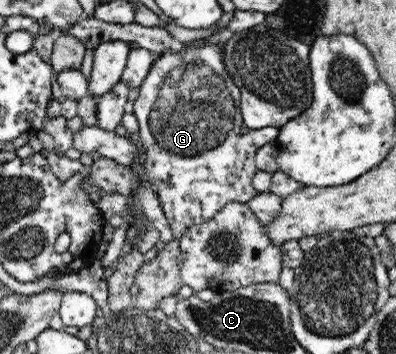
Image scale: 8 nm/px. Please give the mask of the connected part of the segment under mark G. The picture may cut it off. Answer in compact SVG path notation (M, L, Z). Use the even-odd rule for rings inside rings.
M205 45L197 49L185 49L184 51L177 49L157 56L157 60L150 68L149 74L145 77L141 88L139 88L139 92L141 94L139 94L139 98L135 100L135 111L133 114L135 114L139 124L139 141L143 144L145 153L145 166L143 167L143 171L161 205L161 209L163 209L163 213L165 213L167 221L171 225L175 239L181 239L183 234L190 227L209 221L214 216L213 214L215 214L217 210L221 210L227 202L248 203L258 193L258 190L252 183L253 176L258 172L254 159L257 150L261 148L261 146L277 139L279 130L273 127L261 129L249 129L245 127L240 108L241 91L235 83L229 79L229 74L227 74L227 69L225 69L223 59L221 59L221 46Z

